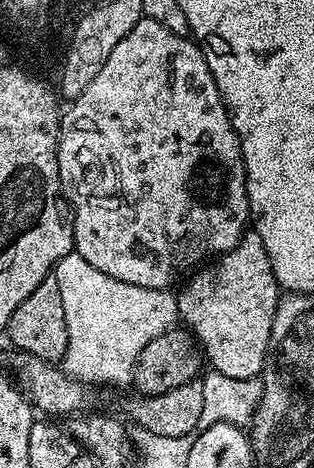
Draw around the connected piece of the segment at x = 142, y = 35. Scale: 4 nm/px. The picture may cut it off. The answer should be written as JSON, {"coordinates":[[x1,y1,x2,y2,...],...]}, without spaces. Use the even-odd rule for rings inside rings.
{"coordinates":[[147,18,139,20,134,26,134,30,130,30,130,34,126,34,126,38,122,38,122,42,118,42,118,46,114,46,110,58,106,58,106,66,102,66,102,70,98,70,94,82,90,82,90,86,86,86,86,90,82,90,78,99,71,101,67,107,63,109,60,117,60,141,56,151,60,187,63,188,64,197,72,206,74,250,79,256,86,258,86,262,90,262,90,266,94,266,94,270,102,270,102,274,110,274,110,278,118,278,118,282,130,282,130,286,171,289,172,283,180,275,183,277,185,273,195,269,201,262,215,258,221,252,229,252,244,237,250,224,250,213,246,194,246,170,240,149,240,139,232,129,228,107,220,97,218,86,210,74,210,66,206,66,206,58,195,40,188,36,174,34,174,30,166,30,166,26,162,26,162,22,154,22],[200,162,204,162,204,170,202,170,204,190,200,194,202,198,196,198,190,192,190,186,192,186,190,182,194,180,194,176,198,172,196,168,200,168],[162,196,166,200,166,204,164,204,166,210,162,210,162,202,160,202]]}

